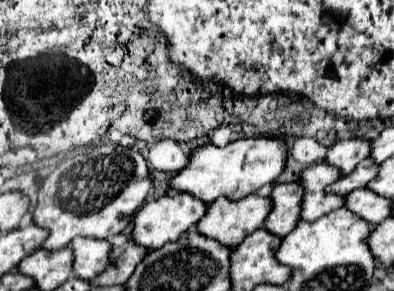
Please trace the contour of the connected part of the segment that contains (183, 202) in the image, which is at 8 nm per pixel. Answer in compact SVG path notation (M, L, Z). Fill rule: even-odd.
M172 193L172 195L164 195L156 201L144 203L142 209L136 213L134 217L134 229L132 229L132 239L138 245L144 245L148 249L156 249L162 247L164 243L178 239L184 231L188 231L188 227L194 227L208 211L208 205L204 201L200 201L198 197L190 195L190 193Z

